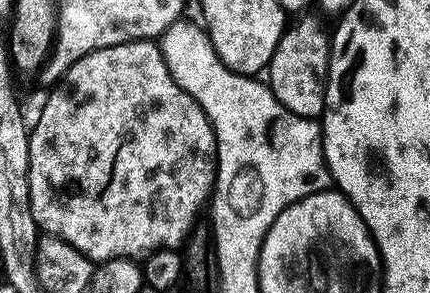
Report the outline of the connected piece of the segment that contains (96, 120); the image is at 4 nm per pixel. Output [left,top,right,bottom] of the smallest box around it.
[30,39,216,264]

